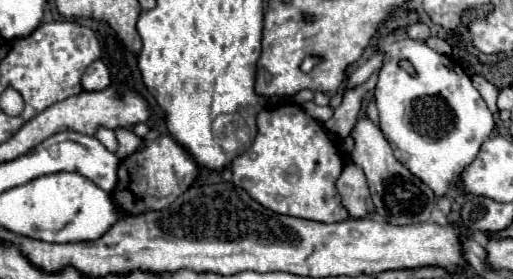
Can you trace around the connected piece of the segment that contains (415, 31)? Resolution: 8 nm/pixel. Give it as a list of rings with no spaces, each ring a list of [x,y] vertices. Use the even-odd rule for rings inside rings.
[[[417,22],[409,26],[407,34],[416,40],[426,40],[430,37],[430,29],[426,24]]]

